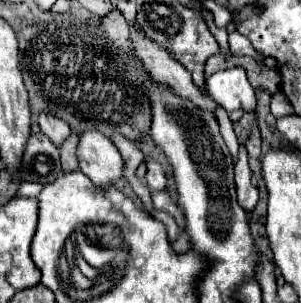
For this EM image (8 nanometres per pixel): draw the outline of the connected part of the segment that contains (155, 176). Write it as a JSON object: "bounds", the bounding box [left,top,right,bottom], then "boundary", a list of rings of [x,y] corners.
{"bounds":[145,159,167,191],"boundary":[[[145,159],[145,167],[147,167],[147,185],[151,191],[163,191],[167,185],[167,177],[165,177],[165,169],[161,167],[161,163],[153,161],[153,159]]]}

